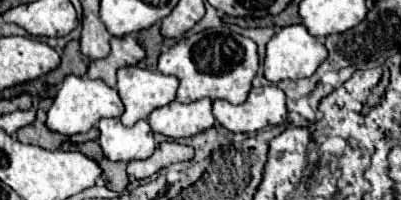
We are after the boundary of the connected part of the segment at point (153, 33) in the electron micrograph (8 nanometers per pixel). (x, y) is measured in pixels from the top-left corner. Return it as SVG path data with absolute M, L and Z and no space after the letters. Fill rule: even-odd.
M155 24L155 26L147 28L147 30L141 30L141 32L137 34L137 40L141 42L141 46L143 46L145 52L147 52L145 60L143 60L139 66L145 66L145 68L149 68L149 70L157 70L157 58L159 58L161 48L163 48L163 36L161 36L161 32L159 32L159 26Z

